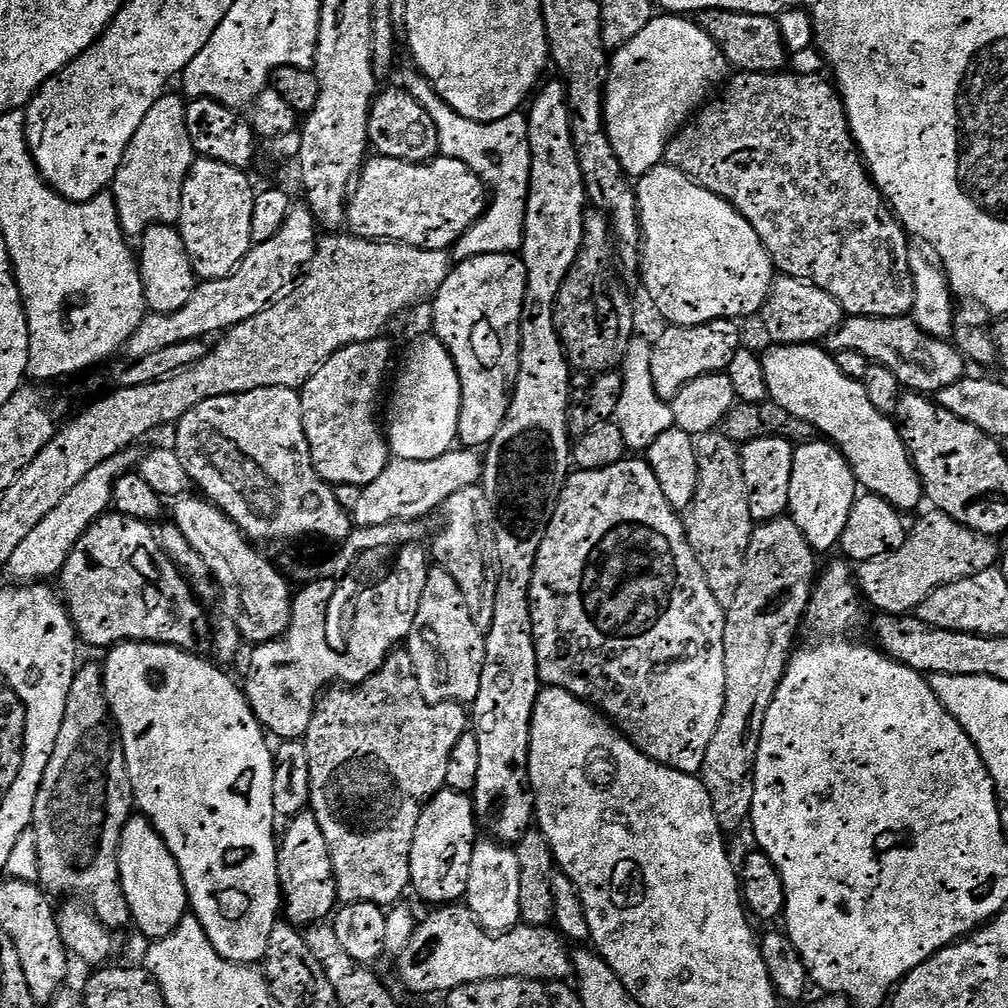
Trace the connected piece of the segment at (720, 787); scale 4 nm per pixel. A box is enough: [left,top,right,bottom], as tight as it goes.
[698,514,818,834]

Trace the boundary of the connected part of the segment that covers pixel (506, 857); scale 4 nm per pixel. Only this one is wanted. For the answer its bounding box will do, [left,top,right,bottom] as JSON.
[464,838,521,934]

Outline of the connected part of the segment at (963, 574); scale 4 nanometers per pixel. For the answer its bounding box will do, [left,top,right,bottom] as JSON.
[854,510,998,616]

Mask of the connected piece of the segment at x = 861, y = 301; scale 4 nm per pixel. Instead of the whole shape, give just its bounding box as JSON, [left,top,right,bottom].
[663,70,914,318]

